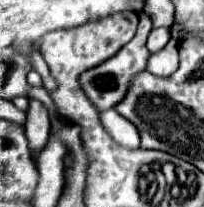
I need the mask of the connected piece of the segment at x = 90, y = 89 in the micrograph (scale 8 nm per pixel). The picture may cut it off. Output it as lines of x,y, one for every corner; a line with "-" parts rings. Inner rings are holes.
141,16
141,22
139,22
139,28
137,28
137,34
133,36
131,42
127,42
115,56
111,56
109,60
105,60
103,64
95,66
95,68
89,68
85,70
81,76
79,76
79,84
81,84
81,90
85,92
85,96
89,96
91,104
97,106
99,110
107,110
107,108
113,108
127,92
129,88
129,82
131,78
145,70
145,64
147,64
147,56
149,56
149,50
145,46
145,40
151,32
151,20
147,16

